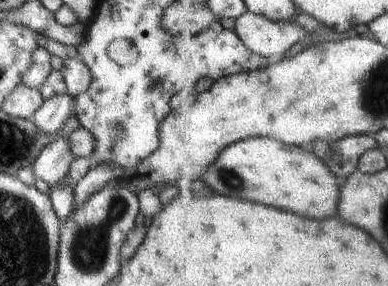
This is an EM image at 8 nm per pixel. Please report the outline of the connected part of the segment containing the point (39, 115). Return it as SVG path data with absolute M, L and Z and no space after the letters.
M67 93L44 101L30 120L39 131L51 135L51 133L59 133L73 113L74 98Z

